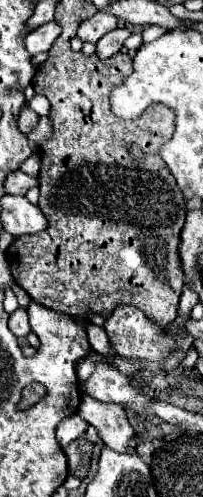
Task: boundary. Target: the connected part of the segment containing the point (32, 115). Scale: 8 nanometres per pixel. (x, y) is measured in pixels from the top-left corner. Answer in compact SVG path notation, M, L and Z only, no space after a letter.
M25 107L25 109L21 111L21 115L19 115L19 131L21 131L23 135L27 135L27 129L35 127L37 121L39 121L39 115L37 115L35 111L31 111L29 107Z

